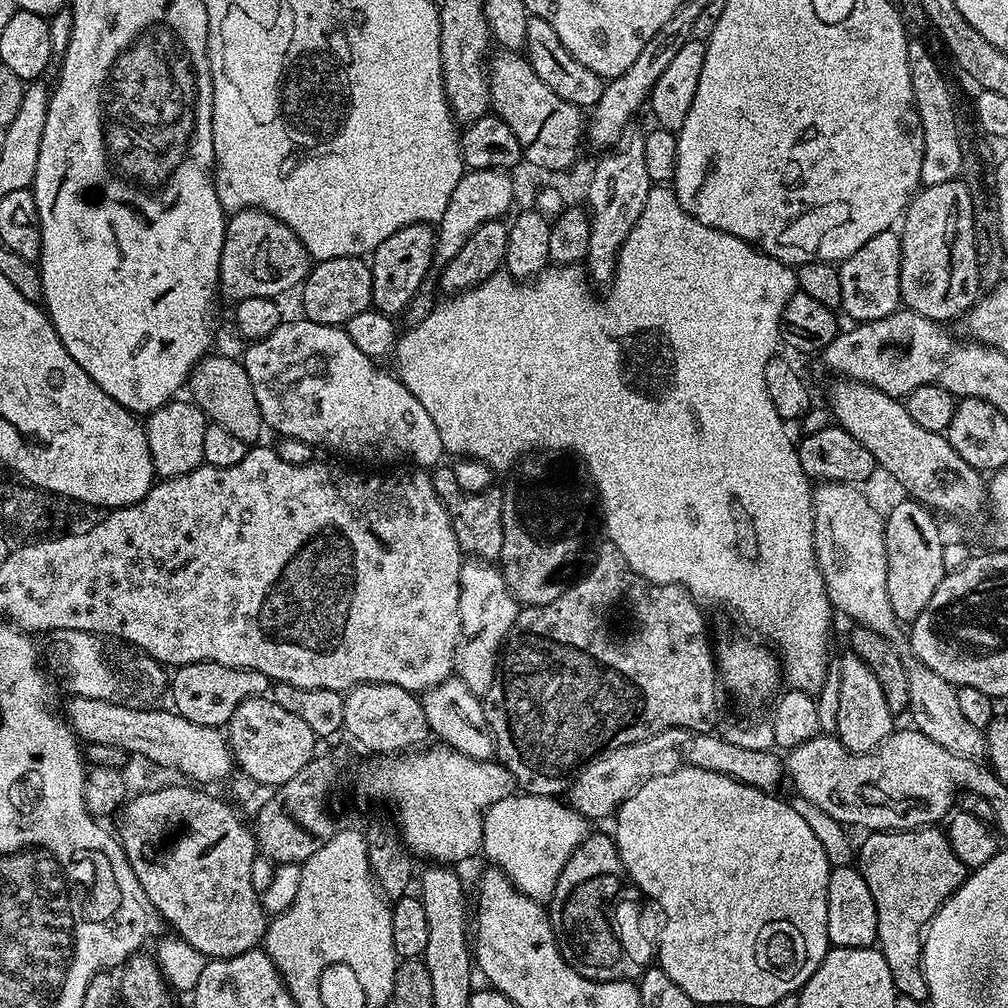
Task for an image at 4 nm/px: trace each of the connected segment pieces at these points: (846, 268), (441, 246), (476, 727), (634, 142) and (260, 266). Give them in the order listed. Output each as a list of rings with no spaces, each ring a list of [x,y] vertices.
[[[896,230],[879,232],[866,242],[866,246],[854,250],[850,258],[839,261],[842,278],[842,312],[852,322],[881,320],[894,314],[902,304],[900,298],[900,271],[902,270],[902,246],[900,233]]]
[[[477,168],[465,171],[461,175],[458,186],[454,186],[454,190],[446,202],[446,210],[438,217],[436,255],[434,257],[437,265],[449,264],[454,258],[454,254],[458,254],[458,250],[462,250],[462,246],[466,246],[466,238],[470,238],[470,234],[474,234],[474,230],[478,230],[478,226],[482,226],[482,222],[498,220],[505,215],[503,212],[511,206],[512,199],[516,196],[516,188],[508,176],[511,175],[507,171],[478,170]]]
[[[455,678],[438,682],[438,686],[427,688],[420,696],[420,705],[422,714],[426,714],[429,733],[440,739],[437,741],[443,742],[454,751],[475,760],[493,759],[492,731],[488,728],[489,713],[482,703],[481,697],[475,696],[470,690],[470,686],[466,686],[466,682]]]
[[[635,126],[625,130],[620,139],[611,150],[605,151],[604,156],[596,164],[592,172],[592,181],[588,184],[588,201],[586,207],[591,215],[590,242],[588,243],[588,255],[586,257],[586,272],[593,285],[611,285],[612,276],[616,273],[616,260],[620,256],[620,247],[626,242],[630,230],[634,230],[634,222],[642,214],[646,206],[646,198],[654,187],[650,174],[646,174],[646,154],[644,153],[644,132]]]
[[[244,208],[241,212],[233,212],[227,217],[224,226],[224,241],[222,242],[222,258],[220,259],[220,286],[219,291],[229,296],[232,302],[246,298],[280,298],[283,292],[299,289],[308,277],[310,257],[306,246],[278,218],[260,208]]]

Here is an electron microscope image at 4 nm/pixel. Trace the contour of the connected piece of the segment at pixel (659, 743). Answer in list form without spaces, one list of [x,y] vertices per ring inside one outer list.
[[[667,728],[657,736],[639,740],[633,744],[618,744],[605,748],[599,756],[593,756],[579,769],[573,784],[566,788],[566,800],[578,815],[589,822],[604,820],[621,808],[651,776],[661,772],[673,772],[685,764],[714,774],[734,778],[763,792],[775,793],[780,783],[785,783],[786,773],[781,757],[775,751],[746,750],[734,746],[723,735],[698,732],[693,735],[686,728]]]

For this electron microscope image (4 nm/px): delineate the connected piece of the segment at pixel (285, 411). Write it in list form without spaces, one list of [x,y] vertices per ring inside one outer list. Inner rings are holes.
[[[300,320],[293,324],[281,322],[274,334],[249,343],[242,355],[246,374],[257,395],[263,423],[280,436],[293,436],[313,446],[321,444],[324,448],[333,448],[344,456],[353,456],[368,464],[400,464],[409,460],[412,463],[409,465],[420,470],[437,467],[446,453],[438,426],[434,426],[422,402],[418,402],[418,398],[414,398],[414,394],[410,394],[410,390],[406,390],[403,382],[391,371],[379,372],[377,361],[362,354],[343,327]]]

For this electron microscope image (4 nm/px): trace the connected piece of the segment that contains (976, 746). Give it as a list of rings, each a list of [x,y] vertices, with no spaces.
[[[913,663],[908,668],[908,681],[910,682],[910,702],[907,715],[912,716],[915,731],[922,733],[930,742],[938,742],[946,750],[959,756],[980,758],[985,755],[984,732],[979,728],[970,726],[969,720],[962,715],[958,706],[958,694],[955,684],[946,682],[946,678],[934,674],[926,665]]]

